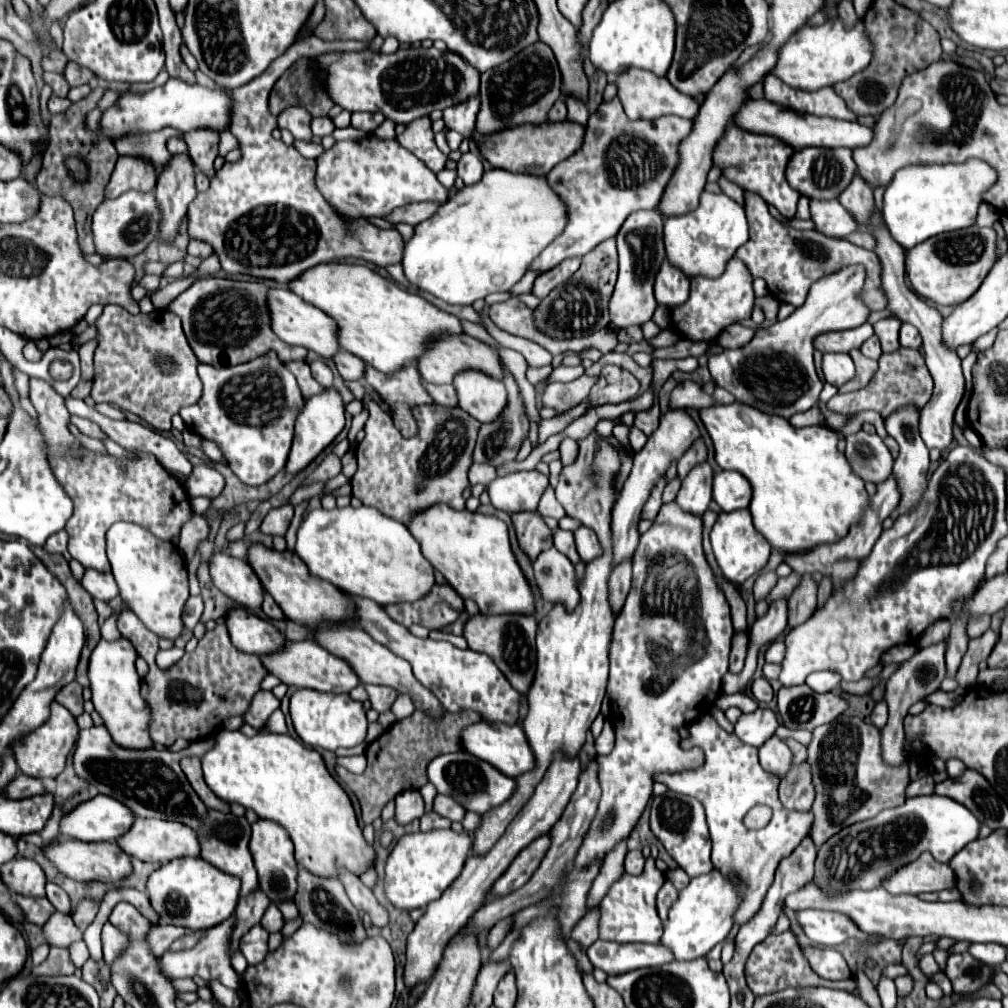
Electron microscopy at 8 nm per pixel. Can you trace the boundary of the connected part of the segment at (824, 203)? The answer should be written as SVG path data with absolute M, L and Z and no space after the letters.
M810 200L810 214L814 228L830 238L844 238L858 228L838 200Z

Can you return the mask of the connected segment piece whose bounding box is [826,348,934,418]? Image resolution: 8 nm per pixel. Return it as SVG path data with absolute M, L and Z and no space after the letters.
M900 348L898 352L892 354L882 354L880 356L880 368L878 372L872 376L872 380L856 390L856 392L848 392L848 394L836 394L826 406L830 412L838 412L838 414L852 414L852 412L862 412L862 410L874 410L878 414L882 414L882 418L894 414L896 410L904 408L904 406L914 406L916 410L922 410L930 396L932 396L932 378L930 372L926 368L924 356L918 350L912 348Z

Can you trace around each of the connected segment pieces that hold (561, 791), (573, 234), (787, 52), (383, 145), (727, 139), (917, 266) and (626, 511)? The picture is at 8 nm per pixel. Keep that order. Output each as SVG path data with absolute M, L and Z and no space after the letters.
M556 756L556 760L546 770L542 782L536 786L534 796L526 802L526 806L516 814L516 818L510 822L506 832L502 834L500 842L494 844L494 848L486 856L470 856L464 864L464 870L460 876L450 884L450 888L430 906L426 908L424 916L416 922L414 932L408 936L406 944L406 966L404 966L404 984L408 990L414 986L428 982L428 978L434 974L442 950L450 936L454 936L470 918L472 912L484 902L486 892L494 886L494 882L504 874L504 870L510 866L510 862L516 858L516 854L526 848L530 842L534 842L542 832L550 832L550 828L558 822L562 816L562 810L568 806L576 786L578 786L578 774L580 774L580 760L568 760L564 756Z
M614 98L610 102L602 102L600 108L594 114L590 114L588 132L584 134L582 146L570 158L566 158L566 162L560 162L558 166L554 166L554 170L550 170L550 174L548 174L550 186L566 202L568 224L566 224L564 232L548 248L544 248L544 252L532 262L530 270L544 272L544 270L558 266L566 258L574 258L574 256L582 258L584 254L588 254L594 246L598 246L606 238L616 236L620 226L632 212L656 208L666 184L670 182L670 178L678 166L680 140L686 138L692 132L692 128L694 128L694 120L680 118L680 116L662 116L656 120L630 120L624 114L618 98Z
M836 20L834 24L826 22L816 28L802 26L802 30L798 30L798 34L792 34L790 40L778 50L778 62L768 74L774 74L790 88L818 90L854 76L858 70L870 64L870 58L872 50L870 40L866 38L864 22L860 20L852 30L846 30L842 20Z
M368 136L362 140L338 142L334 148L324 150L316 162L318 162L318 172L316 172L318 190L346 218L384 216L384 214L390 214L394 208L400 208L412 202L440 202L442 204L450 196L450 192L436 180L436 174L430 168L426 168L422 160L418 160L414 154L402 148L398 140L380 140L376 136Z
M730 124L730 126L726 126L724 136L716 142L716 146L712 150L712 164L718 166L730 182L738 184L746 192L758 194L764 202L774 206L784 218L794 218L800 194L794 188L790 188L790 184L784 178L784 170L786 170L786 164L788 164L792 152L794 150L778 138L746 132L746 130L740 130L738 126Z
M962 228L946 232L914 246L906 254L906 274L918 296L938 304L956 306L962 304L978 290L992 264L996 262L996 232L994 228Z
M672 410L672 412L666 412L662 418L660 418L660 426L658 430L648 438L646 446L634 456L634 466L632 466L632 472L622 488L622 494L618 496L614 508L612 508L612 546L614 546L614 552L612 552L612 568L618 566L622 562L622 558L632 558L636 546L638 546L638 522L640 522L640 510L644 506L644 502L648 500L648 494L650 490L654 488L654 484L658 482L660 476L666 474L668 466L672 460L678 460L684 450L688 450L692 446L692 442L700 436L698 432L698 426L696 422L690 418L690 414L686 410Z

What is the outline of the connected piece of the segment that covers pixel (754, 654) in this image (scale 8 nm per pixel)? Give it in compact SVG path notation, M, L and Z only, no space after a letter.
M778 600L770 604L770 610L766 616L758 618L750 632L748 632L748 652L746 652L746 662L744 670L738 676L732 676L732 692L738 692L742 686L748 686L756 672L756 660L758 660L758 650L764 644L770 644L776 640L788 624L788 610L786 610L786 600Z

